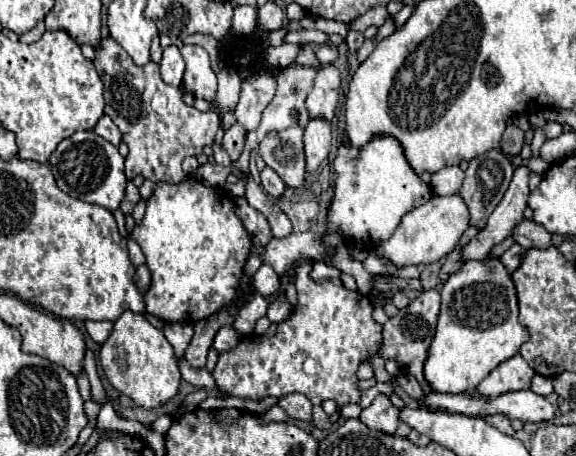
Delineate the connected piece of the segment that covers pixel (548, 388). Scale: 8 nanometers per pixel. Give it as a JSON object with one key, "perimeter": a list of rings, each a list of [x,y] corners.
{"perimeter":[[[536,375],[536,377],[532,379],[532,391],[538,393],[538,395],[542,395],[542,397],[546,397],[546,395],[550,395],[550,393],[554,391],[554,387],[552,387],[552,381],[550,381],[548,377]]]}

